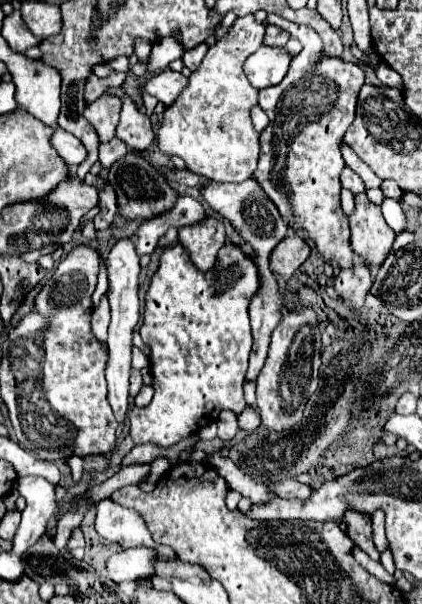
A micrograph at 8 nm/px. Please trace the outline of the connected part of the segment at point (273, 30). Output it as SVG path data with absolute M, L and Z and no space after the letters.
M267 25L267 33L265 33L265 45L269 47L283 47L289 41L289 33L275 27L275 25Z

